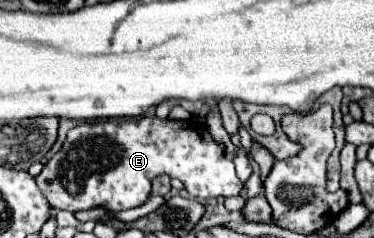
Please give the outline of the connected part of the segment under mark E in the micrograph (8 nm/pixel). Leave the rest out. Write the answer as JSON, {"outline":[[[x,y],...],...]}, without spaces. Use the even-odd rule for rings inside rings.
{"outline":[[[158,117],[80,123],[68,131],[62,149],[50,157],[36,183],[54,209],[76,213],[106,207],[118,213],[144,205],[154,177],[162,173],[180,179],[192,197],[218,197],[212,191],[226,191],[222,197],[230,197],[240,195],[242,189],[234,163],[226,159],[224,149],[212,139],[204,123],[198,119],[162,121]]]}

